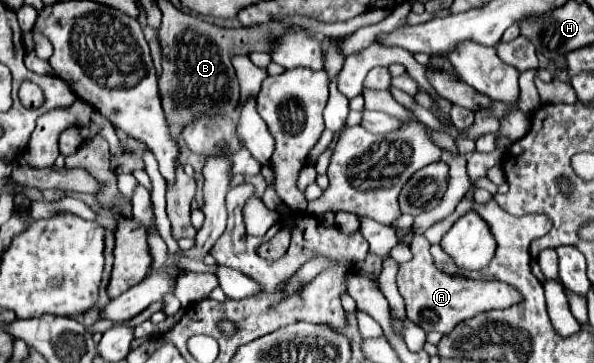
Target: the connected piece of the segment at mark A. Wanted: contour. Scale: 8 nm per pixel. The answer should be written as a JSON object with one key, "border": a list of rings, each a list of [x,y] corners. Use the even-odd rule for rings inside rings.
{"border":[[[416,235],[410,245],[414,257],[408,263],[400,263],[396,278],[398,290],[406,301],[406,317],[420,325],[426,333],[450,333],[464,319],[470,319],[490,309],[506,309],[516,303],[516,291],[512,285],[502,281],[480,281],[448,275],[434,265],[434,259],[428,249],[428,239],[424,235]]]}

